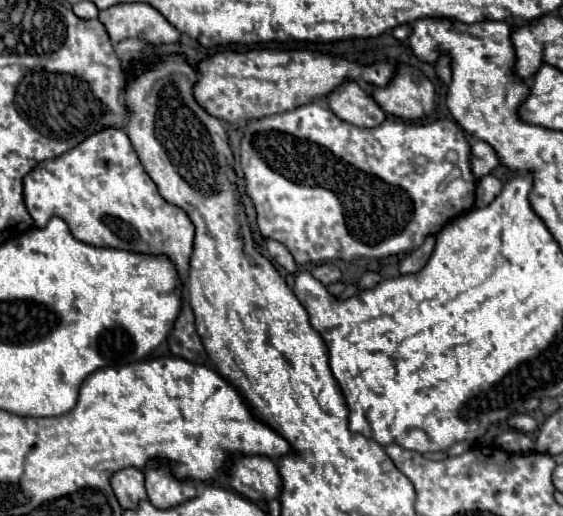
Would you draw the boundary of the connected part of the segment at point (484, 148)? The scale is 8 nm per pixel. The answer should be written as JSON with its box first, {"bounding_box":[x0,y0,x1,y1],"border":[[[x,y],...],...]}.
{"bounding_box":[471,140,499,178],"border":[[[483,140],[473,142],[473,146],[471,146],[471,166],[473,166],[473,172],[475,172],[477,178],[487,176],[493,168],[499,166],[497,152]]]}

